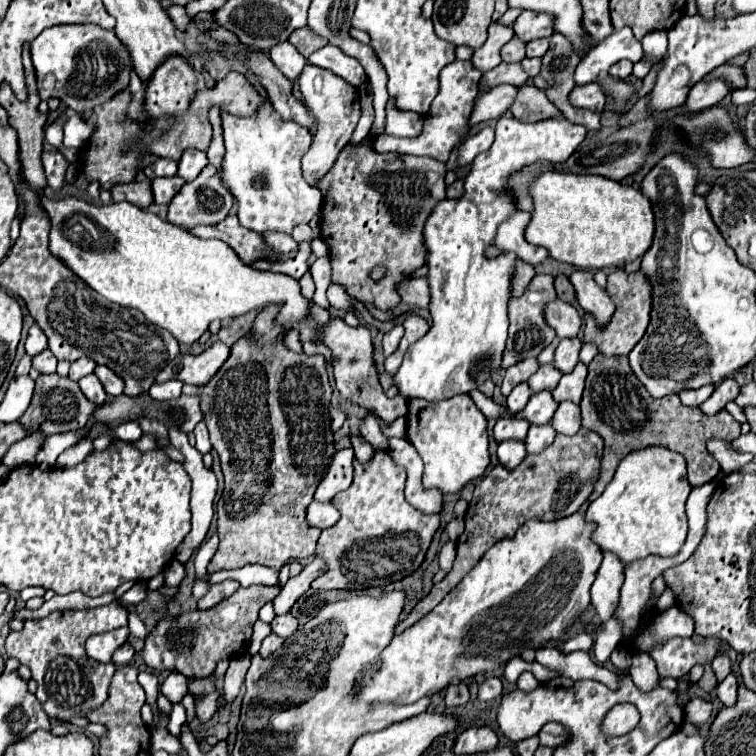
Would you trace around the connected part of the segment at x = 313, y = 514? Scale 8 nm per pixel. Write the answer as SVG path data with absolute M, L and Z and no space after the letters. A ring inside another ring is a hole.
M312 502L308 506L308 522L310 526L316 526L320 530L334 526L340 520L340 512L334 508L332 502Z

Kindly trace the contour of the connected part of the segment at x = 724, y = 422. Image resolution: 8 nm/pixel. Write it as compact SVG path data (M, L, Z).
M598 354L592 360L592 364L588 366L588 378L580 410L582 410L582 426L598 432L600 438L604 440L602 472L590 496L592 500L596 500L598 494L612 480L612 474L618 468L622 456L648 446L664 446L668 450L680 452L688 466L688 480L694 488L712 482L718 476L720 468L718 462L706 452L706 440L720 438L732 442L740 434L740 422L736 422L726 410L720 410L714 416L706 416L702 414L700 408L684 406L678 394L654 400L644 388L644 384L634 376L626 356Z

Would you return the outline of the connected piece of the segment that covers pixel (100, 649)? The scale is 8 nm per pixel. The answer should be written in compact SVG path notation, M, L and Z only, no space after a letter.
M118 628L118 630L110 630L104 634L94 634L86 640L86 654L94 660L100 662L110 662L114 650L118 646L122 646L128 638L128 628Z

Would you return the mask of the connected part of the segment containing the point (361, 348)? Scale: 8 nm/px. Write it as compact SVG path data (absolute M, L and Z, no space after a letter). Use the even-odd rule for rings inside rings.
M330 320L328 326L322 330L322 340L324 344L332 350L332 364L334 364L334 378L336 378L336 388L340 394L358 406L366 408L368 412L374 412L386 426L390 426L396 418L406 416L408 412L408 400L401 395L388 398L376 374L374 366L374 346L370 340L370 330L364 326L350 328L342 320Z

